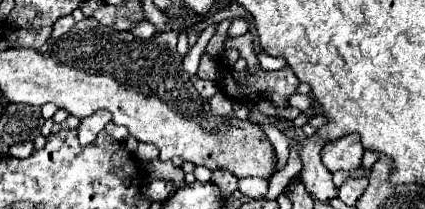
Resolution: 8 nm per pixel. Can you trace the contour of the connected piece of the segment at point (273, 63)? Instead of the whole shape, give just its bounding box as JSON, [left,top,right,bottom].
[258,53,286,71]

